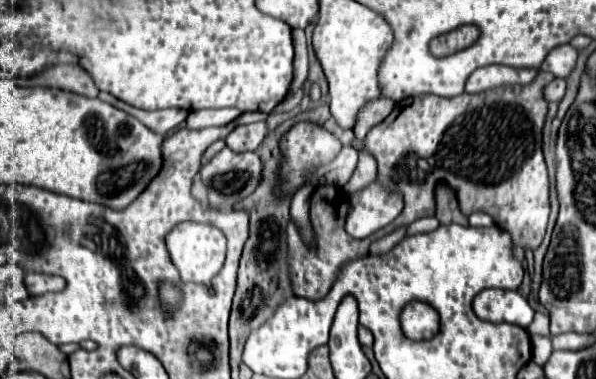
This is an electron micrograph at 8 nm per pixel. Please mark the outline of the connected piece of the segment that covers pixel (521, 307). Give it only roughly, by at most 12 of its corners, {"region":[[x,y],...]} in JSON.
{"region":[[484,289],[474,313],[527,328],[534,309],[518,291]]}

